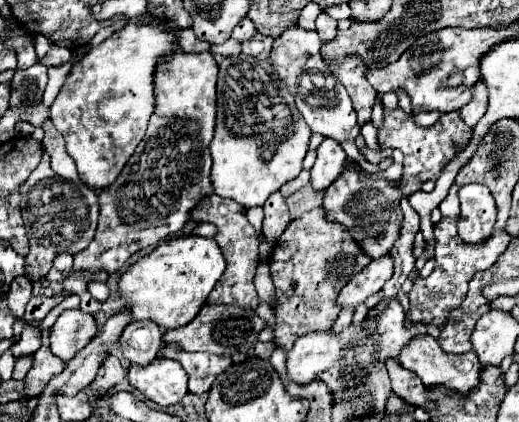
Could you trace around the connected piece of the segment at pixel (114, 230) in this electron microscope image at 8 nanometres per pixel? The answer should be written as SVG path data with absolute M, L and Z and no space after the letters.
M178 50L158 60L154 74L156 108L148 122L148 130L142 142L136 146L136 152L130 156L118 180L98 192L98 202L100 202L98 228L90 246L74 256L74 270L102 268L108 274L120 270L128 260L128 256L132 256L134 252L152 246L170 234L176 234L190 220L190 210L198 204L198 198L202 194L214 192L210 186L212 160L210 160L208 144L214 136L216 74L218 74L218 64L210 52L190 54Z

